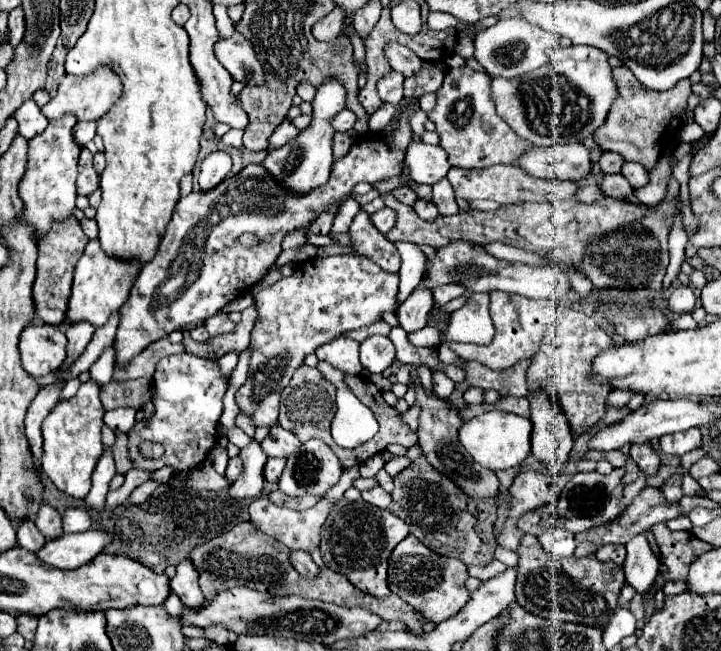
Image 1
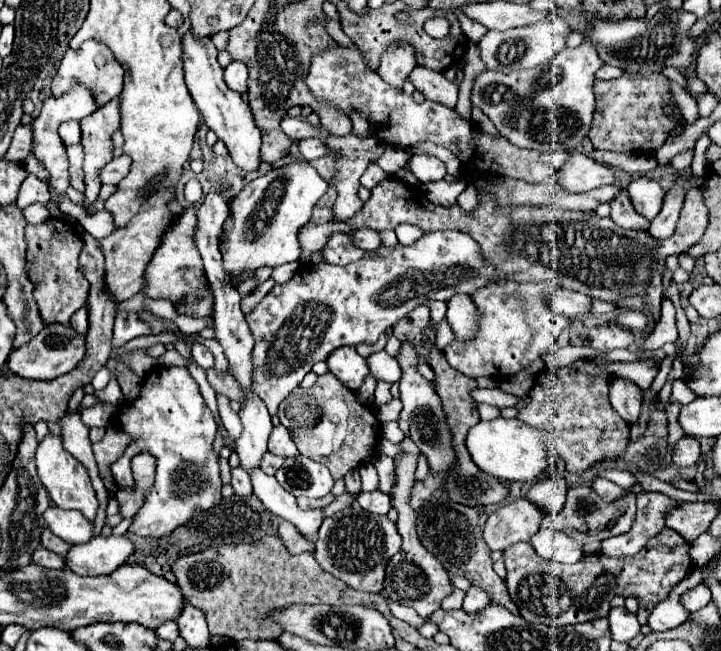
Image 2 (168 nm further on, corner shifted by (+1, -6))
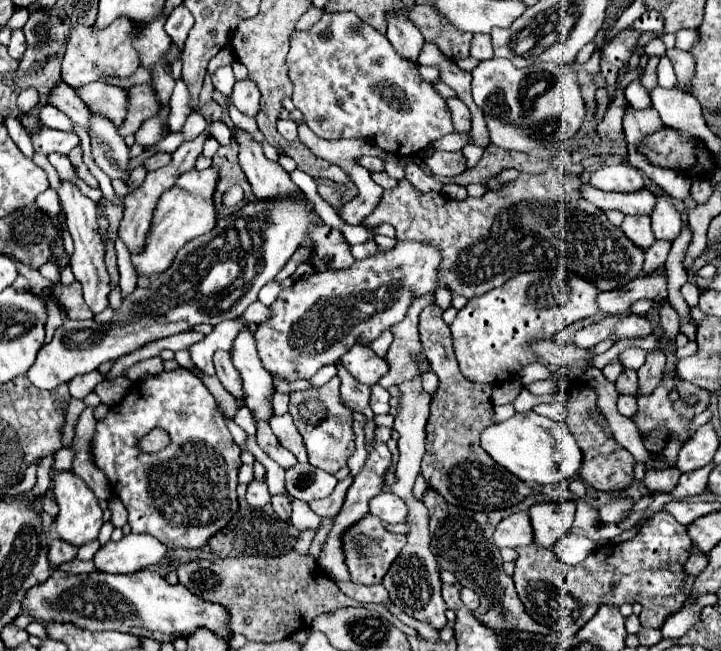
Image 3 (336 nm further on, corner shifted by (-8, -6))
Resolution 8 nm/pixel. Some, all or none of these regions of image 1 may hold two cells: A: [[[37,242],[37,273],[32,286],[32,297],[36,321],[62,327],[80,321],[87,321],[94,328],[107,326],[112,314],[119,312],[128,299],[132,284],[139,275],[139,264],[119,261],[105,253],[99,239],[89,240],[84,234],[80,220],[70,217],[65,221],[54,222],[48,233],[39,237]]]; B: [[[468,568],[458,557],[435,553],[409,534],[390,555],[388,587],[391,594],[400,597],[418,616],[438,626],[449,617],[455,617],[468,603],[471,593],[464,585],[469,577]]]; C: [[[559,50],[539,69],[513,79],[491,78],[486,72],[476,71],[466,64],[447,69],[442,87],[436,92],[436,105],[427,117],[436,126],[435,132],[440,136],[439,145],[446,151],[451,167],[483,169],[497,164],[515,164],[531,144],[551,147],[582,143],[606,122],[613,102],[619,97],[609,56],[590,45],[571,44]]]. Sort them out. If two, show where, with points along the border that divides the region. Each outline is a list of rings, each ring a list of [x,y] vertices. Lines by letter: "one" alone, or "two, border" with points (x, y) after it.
A: two, border (89, 240), (85, 244), (84, 250), (74, 267), (67, 308), (64, 313), (65, 322)
B: one
C: two, border (491, 78), (491, 98), (495, 112), (514, 132), (530, 144)

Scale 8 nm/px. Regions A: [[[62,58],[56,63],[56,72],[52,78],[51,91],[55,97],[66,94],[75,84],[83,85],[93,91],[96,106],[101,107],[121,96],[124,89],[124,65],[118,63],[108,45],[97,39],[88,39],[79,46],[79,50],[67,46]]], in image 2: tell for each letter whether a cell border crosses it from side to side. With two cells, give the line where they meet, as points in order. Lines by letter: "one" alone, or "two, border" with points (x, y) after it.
A: one

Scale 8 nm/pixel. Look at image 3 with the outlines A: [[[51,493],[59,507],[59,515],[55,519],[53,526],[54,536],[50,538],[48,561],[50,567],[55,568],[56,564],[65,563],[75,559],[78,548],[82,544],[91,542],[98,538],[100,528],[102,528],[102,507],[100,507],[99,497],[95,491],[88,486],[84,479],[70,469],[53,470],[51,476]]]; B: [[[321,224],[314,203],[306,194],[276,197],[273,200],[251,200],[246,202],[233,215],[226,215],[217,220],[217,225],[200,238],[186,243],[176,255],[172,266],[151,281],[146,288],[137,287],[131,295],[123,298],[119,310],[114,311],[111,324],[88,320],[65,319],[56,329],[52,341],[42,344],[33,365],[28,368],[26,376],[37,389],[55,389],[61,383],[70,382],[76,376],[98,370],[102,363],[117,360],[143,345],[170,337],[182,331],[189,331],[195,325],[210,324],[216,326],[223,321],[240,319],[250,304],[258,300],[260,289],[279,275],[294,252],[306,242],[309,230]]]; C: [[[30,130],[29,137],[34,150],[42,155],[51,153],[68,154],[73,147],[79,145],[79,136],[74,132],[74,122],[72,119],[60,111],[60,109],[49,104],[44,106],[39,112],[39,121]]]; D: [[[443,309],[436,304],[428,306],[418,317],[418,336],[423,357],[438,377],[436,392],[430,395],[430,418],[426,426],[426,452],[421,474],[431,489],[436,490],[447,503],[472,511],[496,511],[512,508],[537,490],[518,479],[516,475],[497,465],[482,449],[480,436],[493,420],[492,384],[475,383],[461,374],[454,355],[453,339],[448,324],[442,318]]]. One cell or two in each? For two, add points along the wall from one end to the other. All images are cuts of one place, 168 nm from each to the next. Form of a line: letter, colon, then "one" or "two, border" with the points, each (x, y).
A: two, border (54, 535), (56, 534), (78, 547)
B: one
C: two, border (39, 121), (59, 130), (73, 132)
D: one

